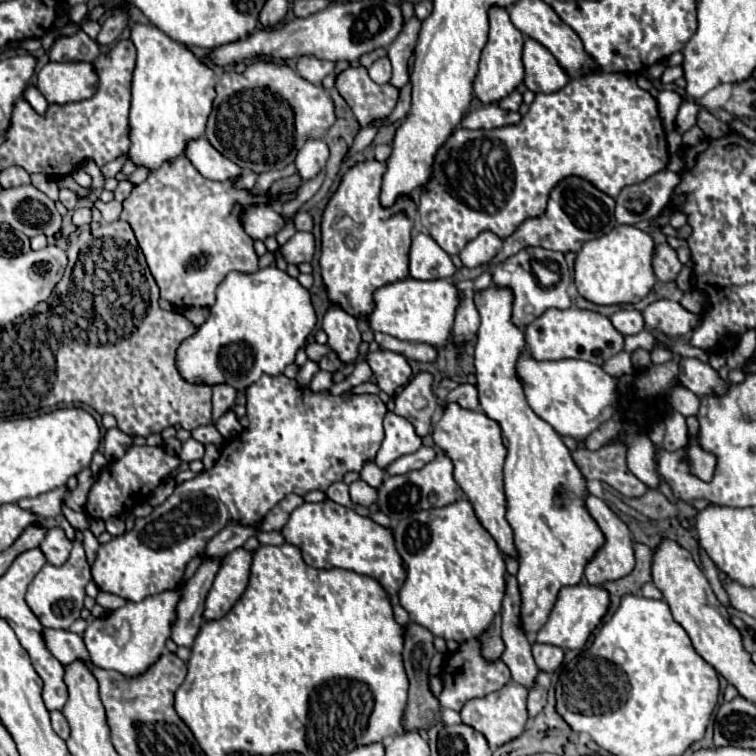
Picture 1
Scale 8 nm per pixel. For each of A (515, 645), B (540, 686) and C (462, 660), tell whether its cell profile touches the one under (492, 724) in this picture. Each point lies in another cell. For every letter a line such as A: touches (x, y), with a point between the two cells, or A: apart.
A: touches (520, 683)
B: touches (526, 704)
C: touches (484, 695)

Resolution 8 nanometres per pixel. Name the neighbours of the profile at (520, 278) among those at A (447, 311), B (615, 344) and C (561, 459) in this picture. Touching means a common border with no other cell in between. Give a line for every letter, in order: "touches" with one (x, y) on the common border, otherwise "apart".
A: apart
B: touches (545, 311)
C: touches (511, 305)

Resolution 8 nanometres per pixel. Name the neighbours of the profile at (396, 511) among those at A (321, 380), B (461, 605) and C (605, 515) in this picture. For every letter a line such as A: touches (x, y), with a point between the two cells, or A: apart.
A: apart
B: touches (427, 509)
C: apart

